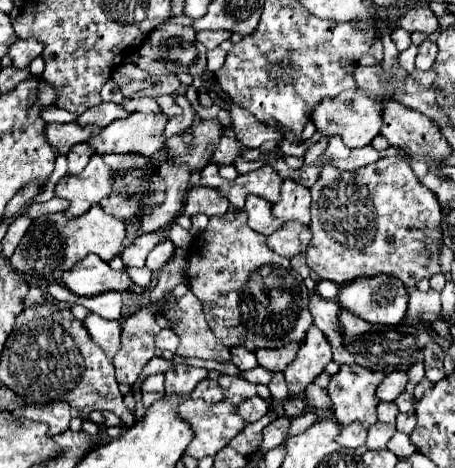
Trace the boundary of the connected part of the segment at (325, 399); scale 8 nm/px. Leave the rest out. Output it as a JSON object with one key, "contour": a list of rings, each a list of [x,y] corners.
{"contour":[[[317,384],[307,386],[307,390],[305,390],[305,400],[307,400],[307,406],[311,406],[311,408],[331,410],[331,398],[329,398],[327,390],[321,388],[321,386],[317,386]]]}

